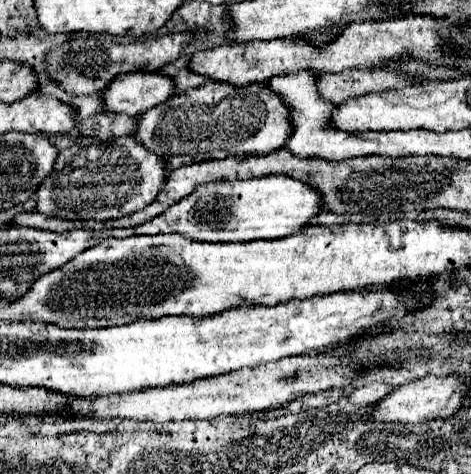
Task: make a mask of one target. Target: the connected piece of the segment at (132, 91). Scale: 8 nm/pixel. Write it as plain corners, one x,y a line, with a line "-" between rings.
134,71
118,75
104,91
106,111
142,115
144,111
168,101
176,93
176,83
156,71

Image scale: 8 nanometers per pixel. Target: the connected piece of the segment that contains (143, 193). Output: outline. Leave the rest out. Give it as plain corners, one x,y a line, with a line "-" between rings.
126,135
120,139
106,139
106,141
82,137
66,151
60,151
52,175
44,179
44,183
38,187
36,211
50,217
60,217
60,219
96,219
96,221
130,215
134,211
144,209
148,203
156,199
156,195
166,185
166,177
168,177
166,173
168,173
166,161
156,153
148,151
148,147
144,147
132,135

